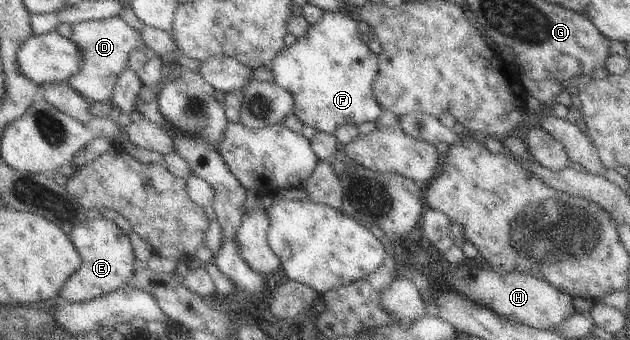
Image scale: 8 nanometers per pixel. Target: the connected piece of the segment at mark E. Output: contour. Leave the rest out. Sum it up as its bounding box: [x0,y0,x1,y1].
[59,214,135,303]

